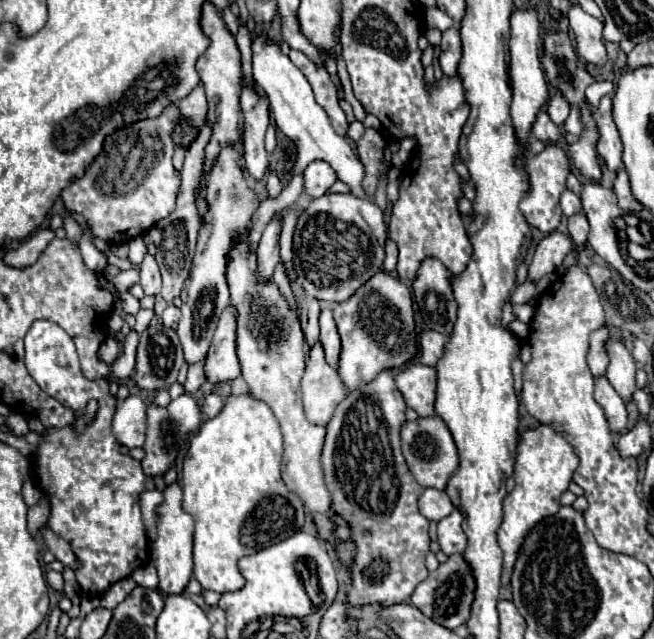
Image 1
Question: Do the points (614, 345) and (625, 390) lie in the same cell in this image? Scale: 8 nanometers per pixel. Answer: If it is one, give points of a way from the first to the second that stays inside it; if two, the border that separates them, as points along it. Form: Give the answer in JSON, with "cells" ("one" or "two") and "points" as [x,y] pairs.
{"cells":"one","points":[[619,368]]}

